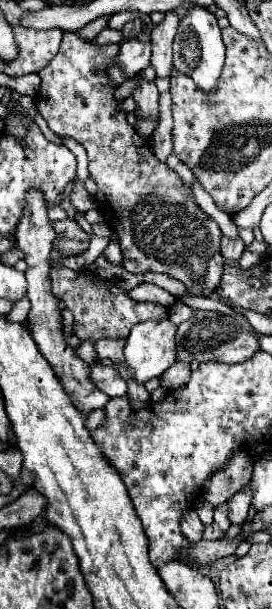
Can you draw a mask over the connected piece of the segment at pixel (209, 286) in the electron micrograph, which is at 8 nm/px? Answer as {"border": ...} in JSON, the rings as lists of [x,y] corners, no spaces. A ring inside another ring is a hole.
{"border":[[[64,32],[62,44],[58,54],[50,60],[48,66],[44,66],[38,74],[44,80],[40,84],[40,92],[36,96],[36,106],[42,118],[48,122],[50,130],[54,130],[60,136],[72,138],[78,144],[82,144],[88,152],[90,160],[90,176],[98,184],[96,202],[100,210],[108,210],[110,226],[120,232],[120,248],[124,254],[124,262],[134,262],[136,268],[130,268],[130,272],[164,272],[180,282],[186,284],[186,288],[196,296],[206,296],[208,292],[216,290],[222,276],[222,256],[220,256],[220,238],[222,232],[218,224],[202,212],[202,208],[192,198],[192,214],[190,214],[190,192],[178,178],[174,170],[170,170],[166,164],[158,162],[156,156],[150,150],[150,142],[136,134],[134,126],[128,124],[126,114],[118,112],[118,102],[114,100],[116,86],[110,84],[106,78],[106,66],[110,60],[118,54],[120,46],[108,44],[108,46],[94,46],[90,42],[84,42],[74,32]]]}

